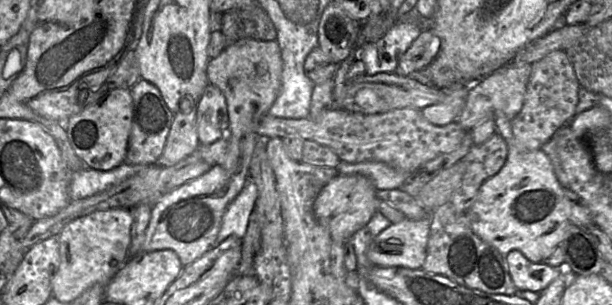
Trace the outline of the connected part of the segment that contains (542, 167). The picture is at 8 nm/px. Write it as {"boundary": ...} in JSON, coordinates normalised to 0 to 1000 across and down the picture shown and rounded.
{"boundary":[[[810,367],[807,393],[810,433],[828,472],[830,511],[819,557],[786,607],[773,669],[761,692],[768,744],[776,770],[820,836],[827,839],[832,826],[845,820],[864,856],[886,862],[917,797],[925,751],[933,734],[925,698],[920,613],[905,567],[899,521],[886,489],[861,492],[848,479],[838,446],[835,400],[820,367]]]}

